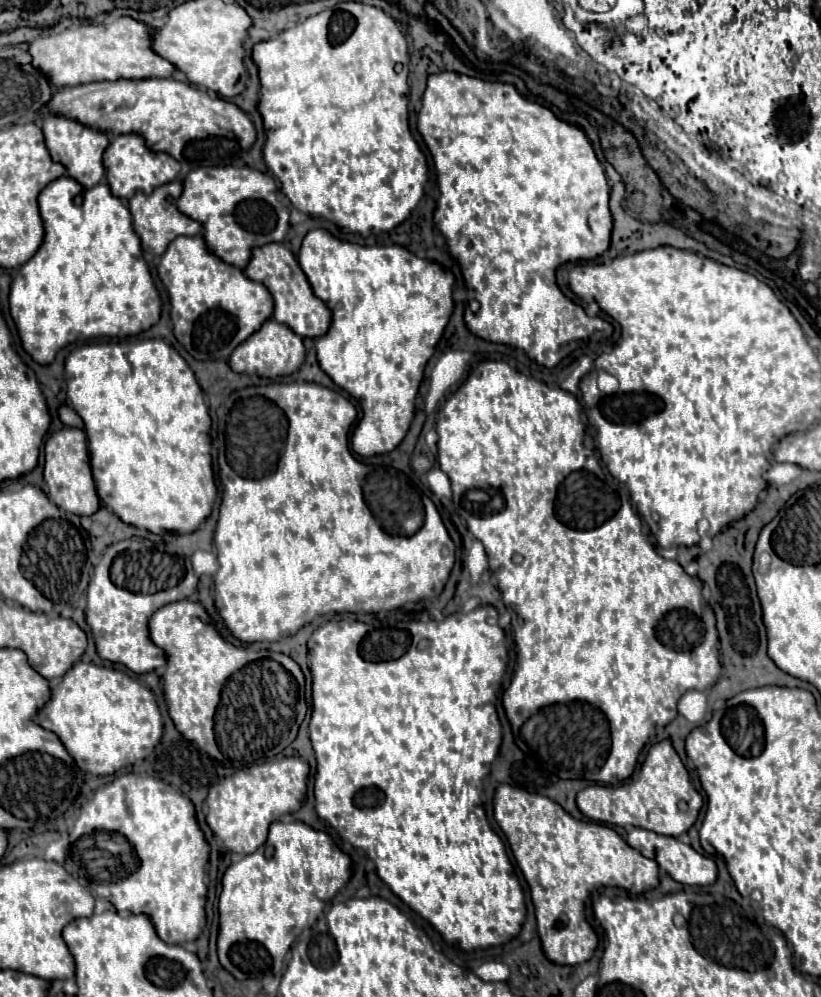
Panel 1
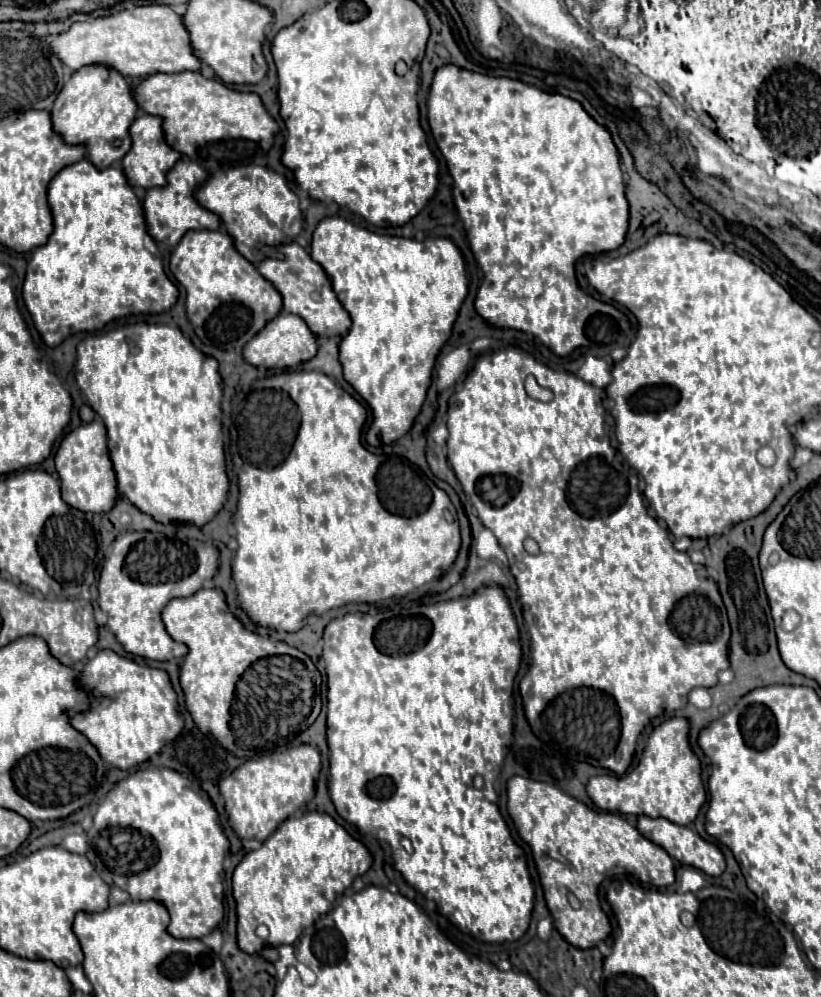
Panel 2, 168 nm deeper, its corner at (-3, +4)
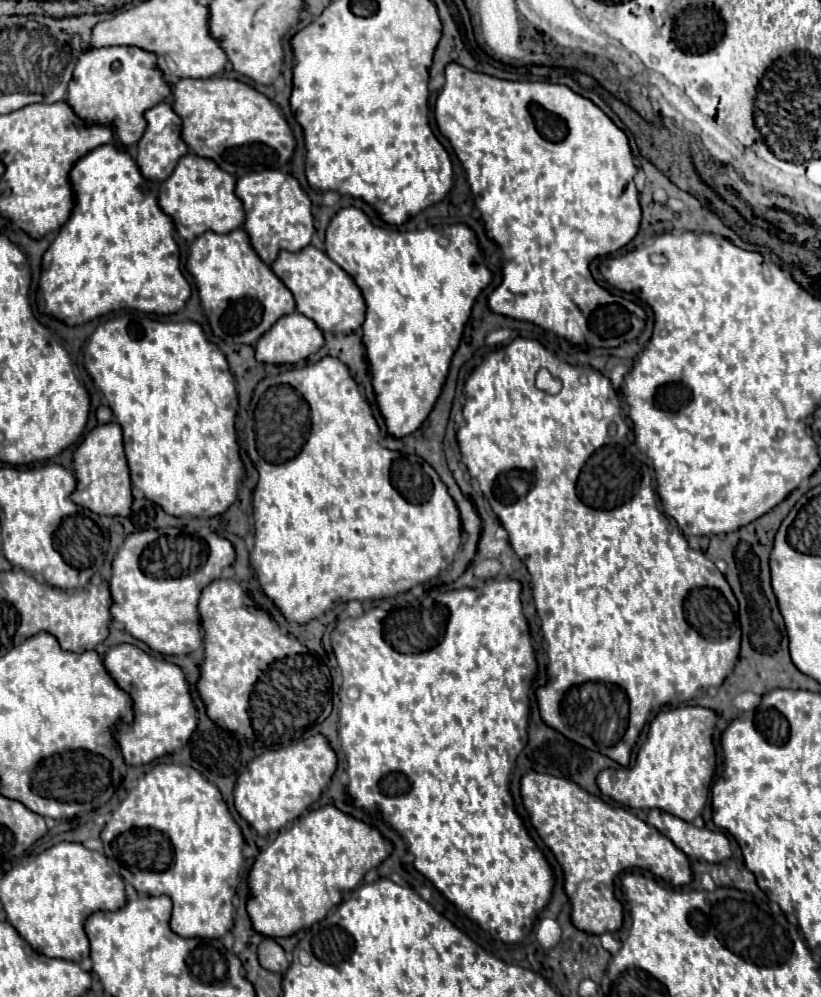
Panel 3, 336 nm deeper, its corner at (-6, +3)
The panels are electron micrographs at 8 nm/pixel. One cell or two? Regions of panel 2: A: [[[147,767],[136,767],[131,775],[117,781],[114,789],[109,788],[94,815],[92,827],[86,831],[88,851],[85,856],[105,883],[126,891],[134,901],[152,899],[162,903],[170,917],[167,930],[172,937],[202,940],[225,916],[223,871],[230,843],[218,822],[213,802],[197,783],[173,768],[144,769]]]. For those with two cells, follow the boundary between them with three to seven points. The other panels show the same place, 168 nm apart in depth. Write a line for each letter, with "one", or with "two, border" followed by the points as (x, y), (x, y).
A: one

